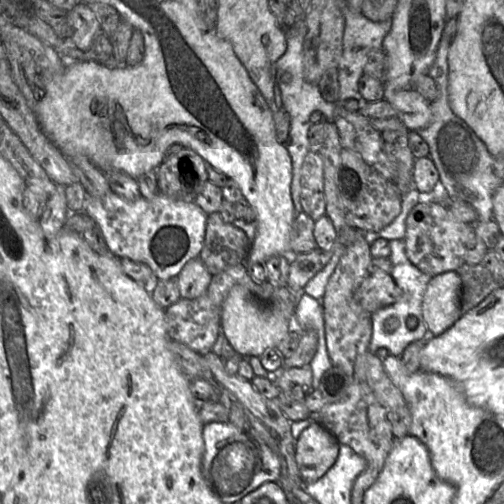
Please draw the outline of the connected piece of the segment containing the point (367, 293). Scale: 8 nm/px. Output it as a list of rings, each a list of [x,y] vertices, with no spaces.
[[[377,272],[368,276],[358,287],[354,299],[363,309],[373,314],[379,308],[397,302],[402,296],[401,288],[391,274]]]

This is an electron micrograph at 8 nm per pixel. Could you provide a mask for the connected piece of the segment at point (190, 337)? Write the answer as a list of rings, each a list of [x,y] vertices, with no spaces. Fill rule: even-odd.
[[[207,292],[195,299],[180,297],[165,309],[170,338],[202,355],[212,351],[221,330],[221,317],[222,307]]]

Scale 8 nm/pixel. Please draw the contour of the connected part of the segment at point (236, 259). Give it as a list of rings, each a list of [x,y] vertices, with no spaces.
[[[220,211],[208,215],[203,248],[199,259],[212,275],[244,264],[251,247],[246,233],[225,222]]]

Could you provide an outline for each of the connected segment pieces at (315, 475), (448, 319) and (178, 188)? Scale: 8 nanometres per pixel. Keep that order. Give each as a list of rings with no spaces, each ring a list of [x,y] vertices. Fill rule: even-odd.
[[[312,423],[295,439],[295,460],[303,481],[314,482],[335,463],[339,443],[323,426]]]
[[[456,271],[434,276],[428,283],[422,300],[422,314],[429,336],[444,333],[463,315],[460,289],[461,278]]]
[[[183,148],[157,168],[158,193],[194,200],[208,180],[206,162],[193,150]]]

